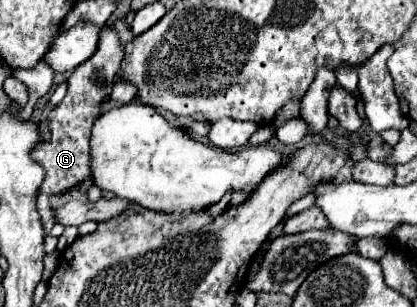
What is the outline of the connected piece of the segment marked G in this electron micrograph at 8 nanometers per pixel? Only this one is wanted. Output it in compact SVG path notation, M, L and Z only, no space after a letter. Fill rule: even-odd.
M102 26L100 44L96 54L80 64L72 76L68 78L68 92L64 100L48 114L50 138L40 142L32 152L32 160L38 160L46 172L42 180L42 196L64 194L90 178L90 132L94 120L102 114L102 104L110 100L114 78L118 72L118 64L122 62L122 46L120 40L110 26Z

